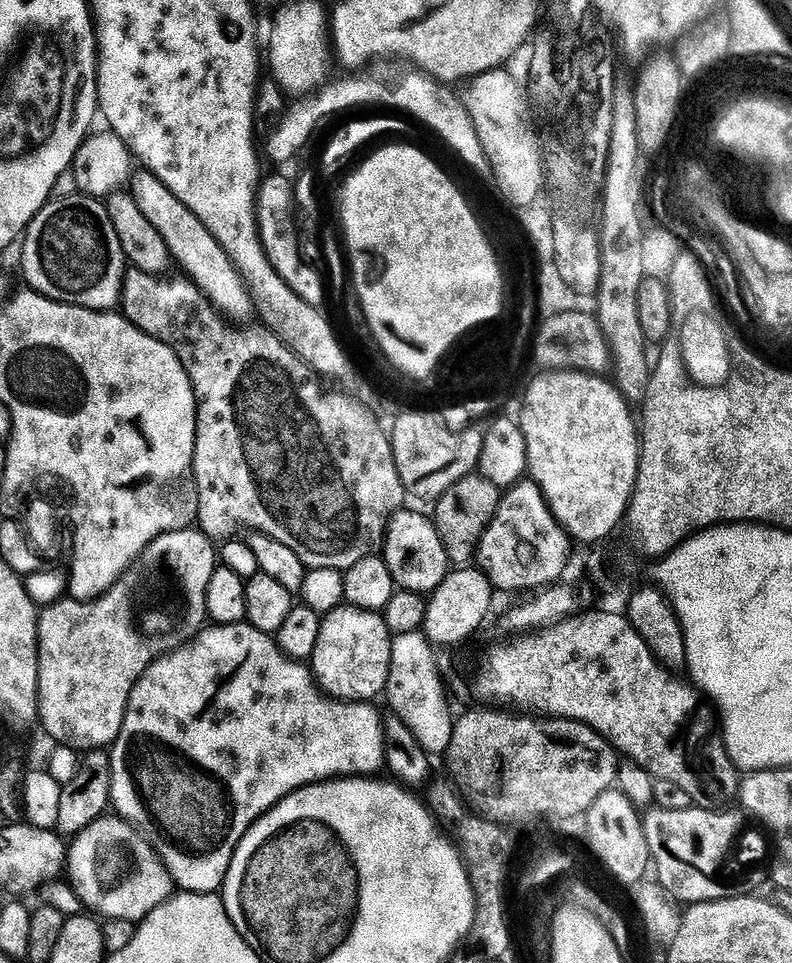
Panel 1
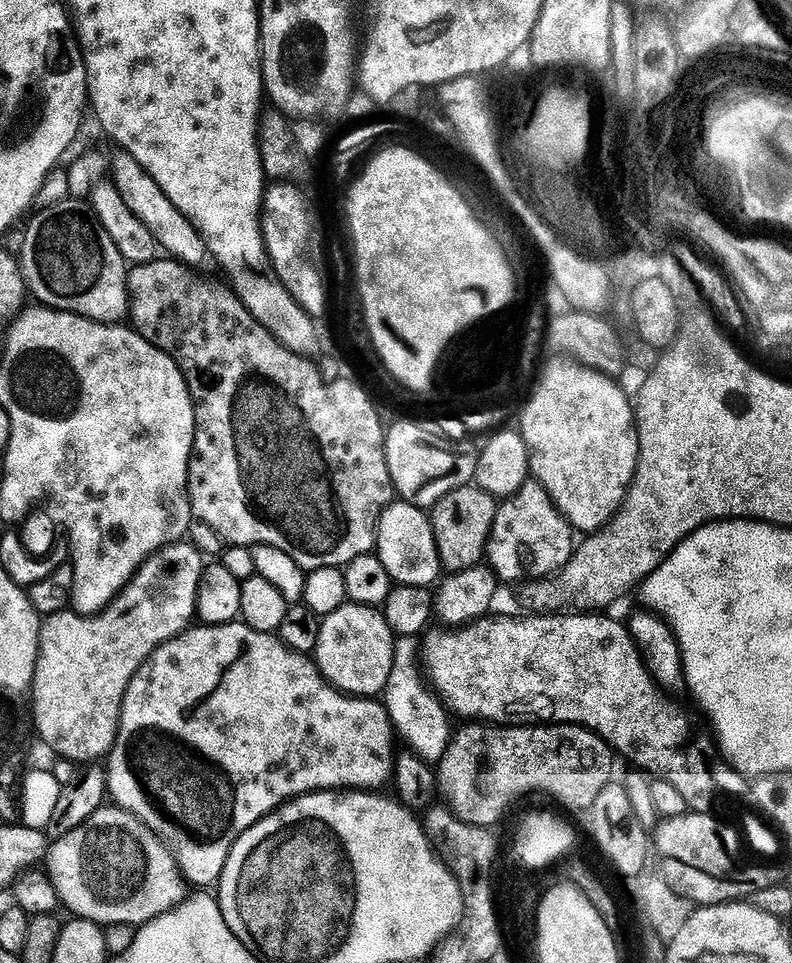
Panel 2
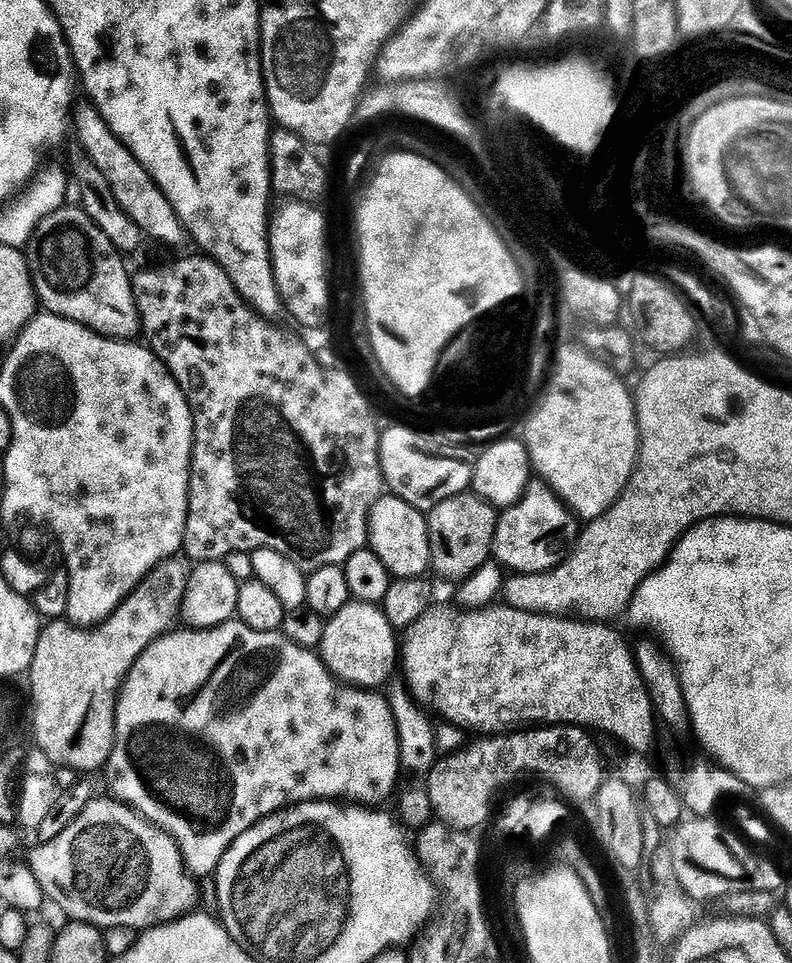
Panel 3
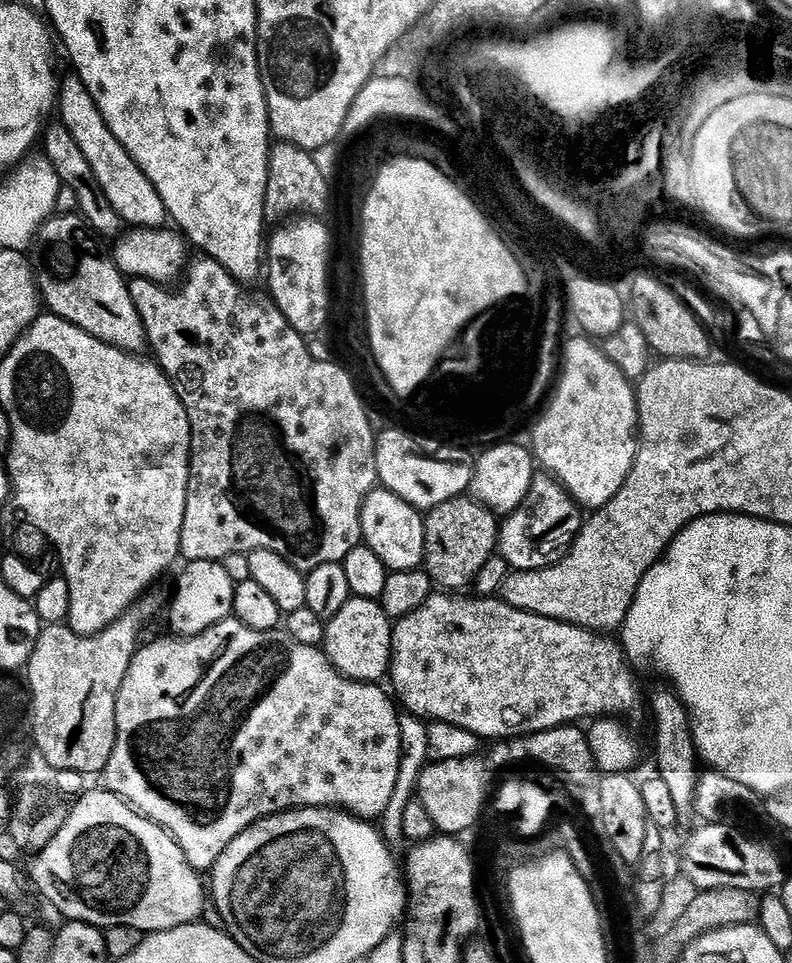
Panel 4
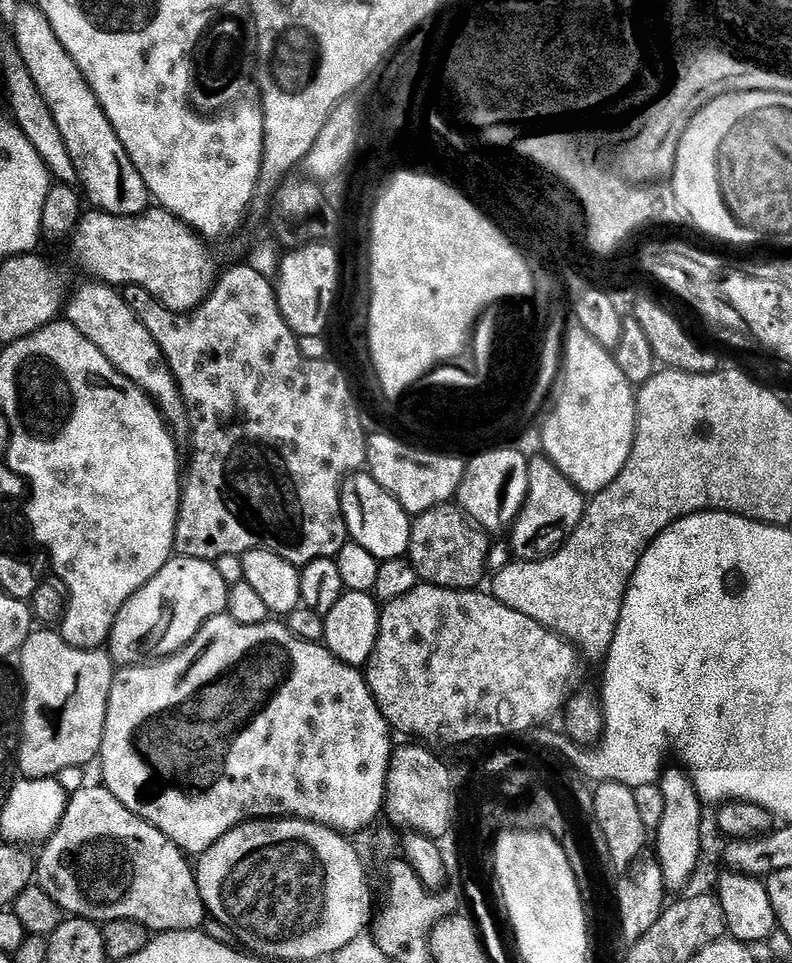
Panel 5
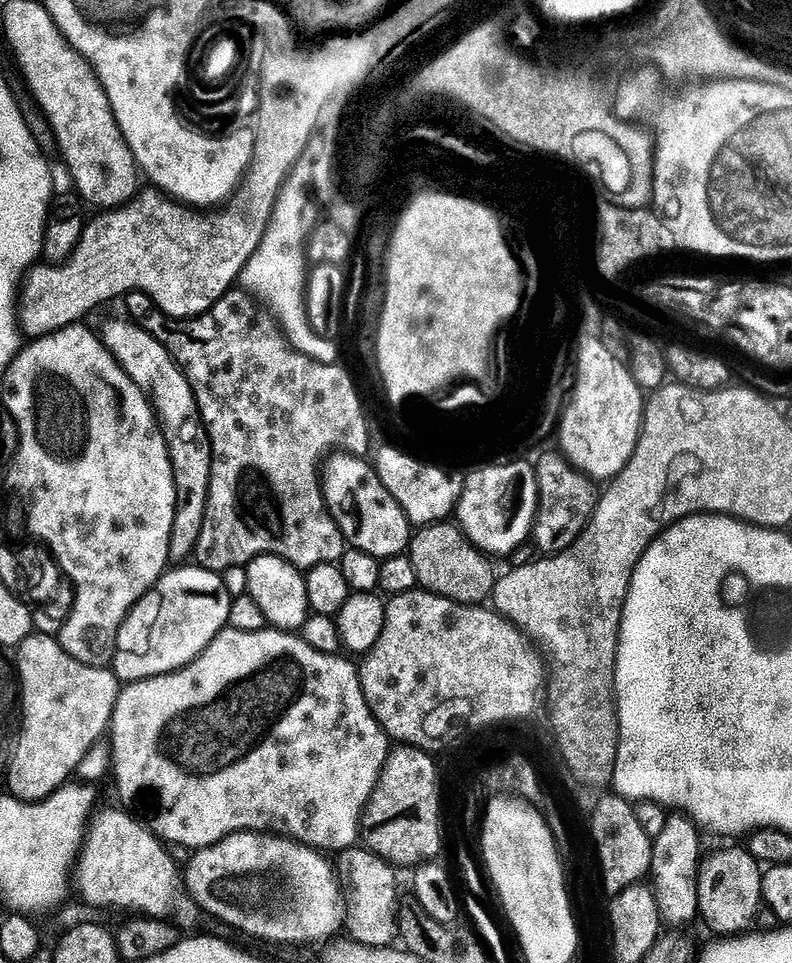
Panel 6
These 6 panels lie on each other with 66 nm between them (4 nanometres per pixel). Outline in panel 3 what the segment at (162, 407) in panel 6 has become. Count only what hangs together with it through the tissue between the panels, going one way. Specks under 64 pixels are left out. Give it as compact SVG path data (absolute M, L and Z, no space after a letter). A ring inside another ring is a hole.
M63 207L46 214L28 239L24 262L32 280L32 291L45 313L78 322L95 332L113 338L132 338L140 332L140 316L136 313L136 300L132 296L130 271L124 265L125 257L102 234L102 230L81 207Z

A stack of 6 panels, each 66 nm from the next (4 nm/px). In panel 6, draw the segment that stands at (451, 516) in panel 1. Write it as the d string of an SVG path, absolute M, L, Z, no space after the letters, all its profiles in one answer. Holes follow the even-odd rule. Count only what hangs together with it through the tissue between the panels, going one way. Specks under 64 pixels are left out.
M441 522L439 524L423 525L413 535L406 555L414 562L417 585L426 592L433 592L442 598L450 598L459 604L483 605L491 597L493 590L496 589L498 572L492 569L493 561L468 541L468 535L455 523Z

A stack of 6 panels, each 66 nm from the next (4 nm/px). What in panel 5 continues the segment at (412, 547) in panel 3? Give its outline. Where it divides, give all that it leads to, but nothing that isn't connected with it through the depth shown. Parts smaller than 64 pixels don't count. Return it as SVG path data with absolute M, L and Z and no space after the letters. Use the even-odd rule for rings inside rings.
M353 474L344 482L341 492L343 514L351 543L370 550L378 561L399 560L408 556L412 538L413 517L370 474Z

